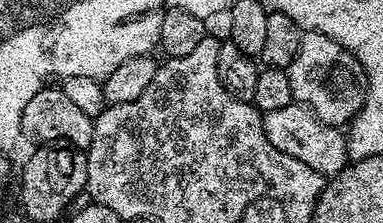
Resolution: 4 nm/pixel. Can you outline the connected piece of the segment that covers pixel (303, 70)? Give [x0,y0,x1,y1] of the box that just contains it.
[286,33,367,127]

